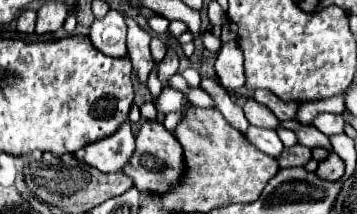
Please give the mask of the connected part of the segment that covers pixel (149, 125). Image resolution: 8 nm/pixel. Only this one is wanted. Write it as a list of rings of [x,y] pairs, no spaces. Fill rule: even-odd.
[[[146,120],[136,136],[136,150],[122,172],[134,180],[138,190],[170,190],[172,184],[180,182],[180,174],[184,174],[184,154],[174,132],[166,130],[160,120]]]

